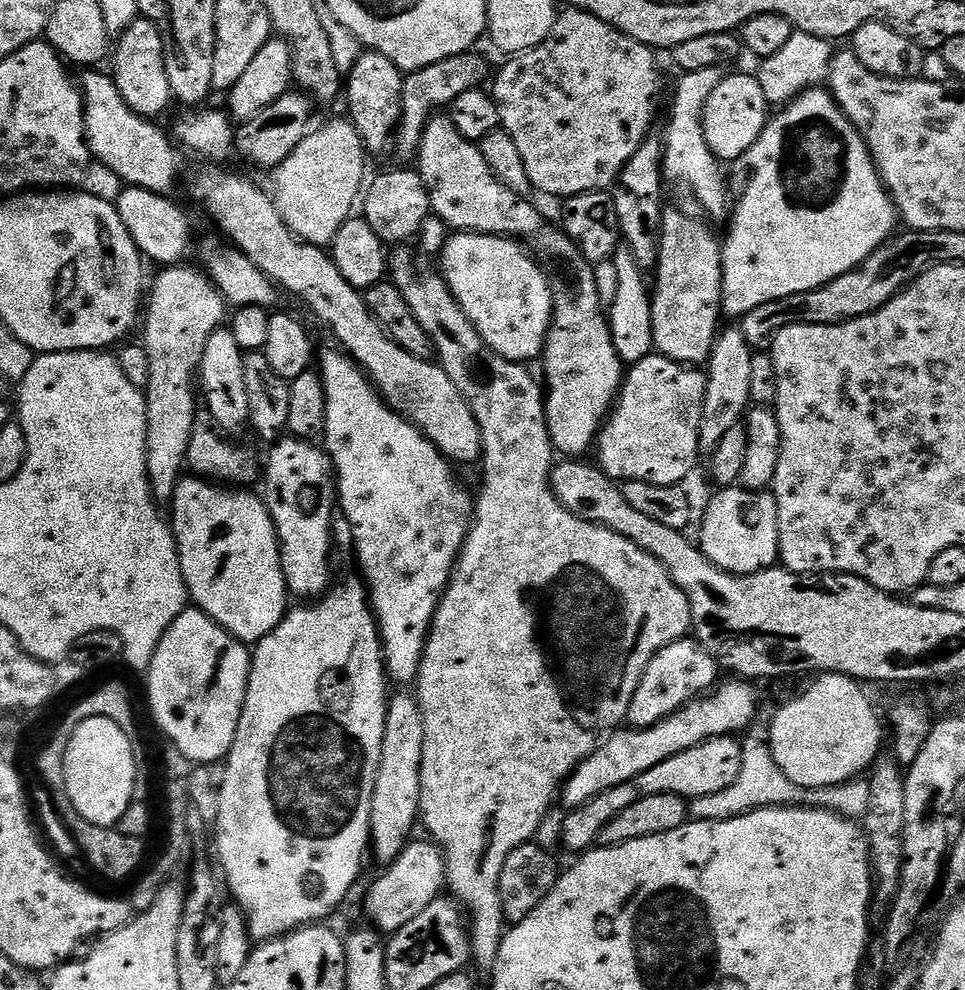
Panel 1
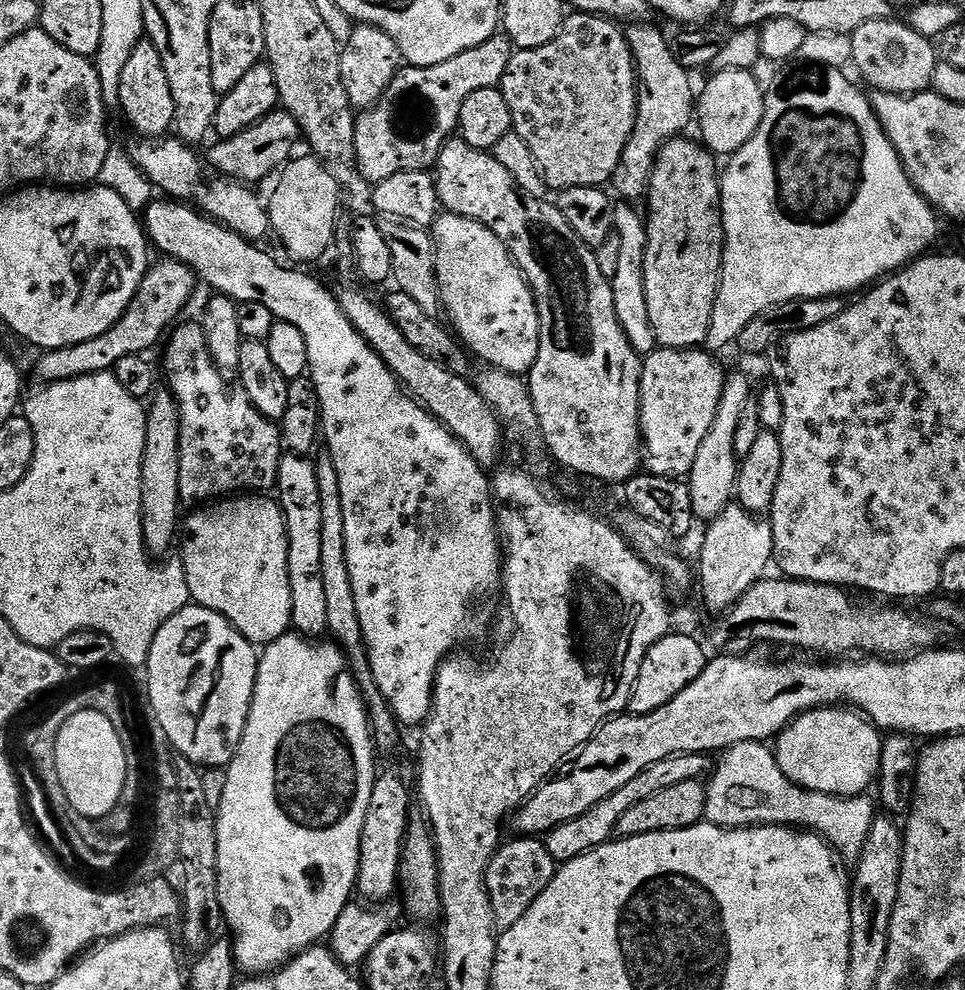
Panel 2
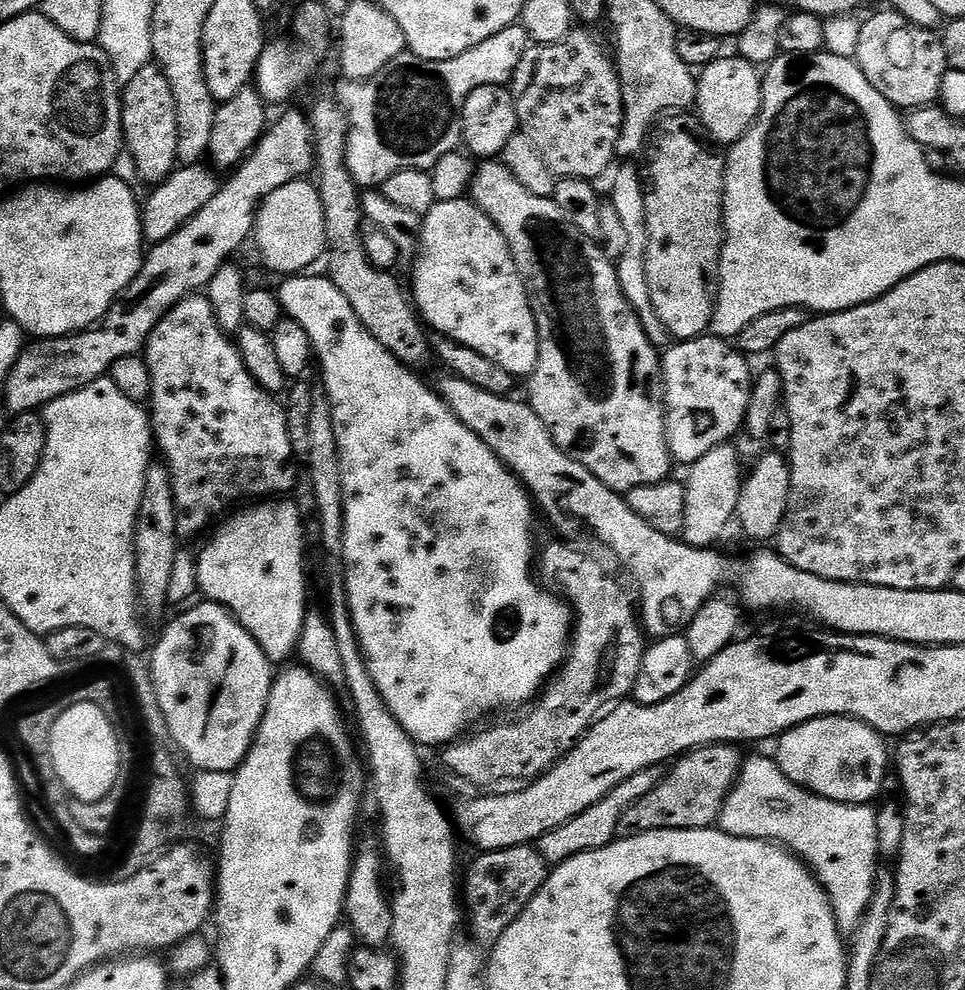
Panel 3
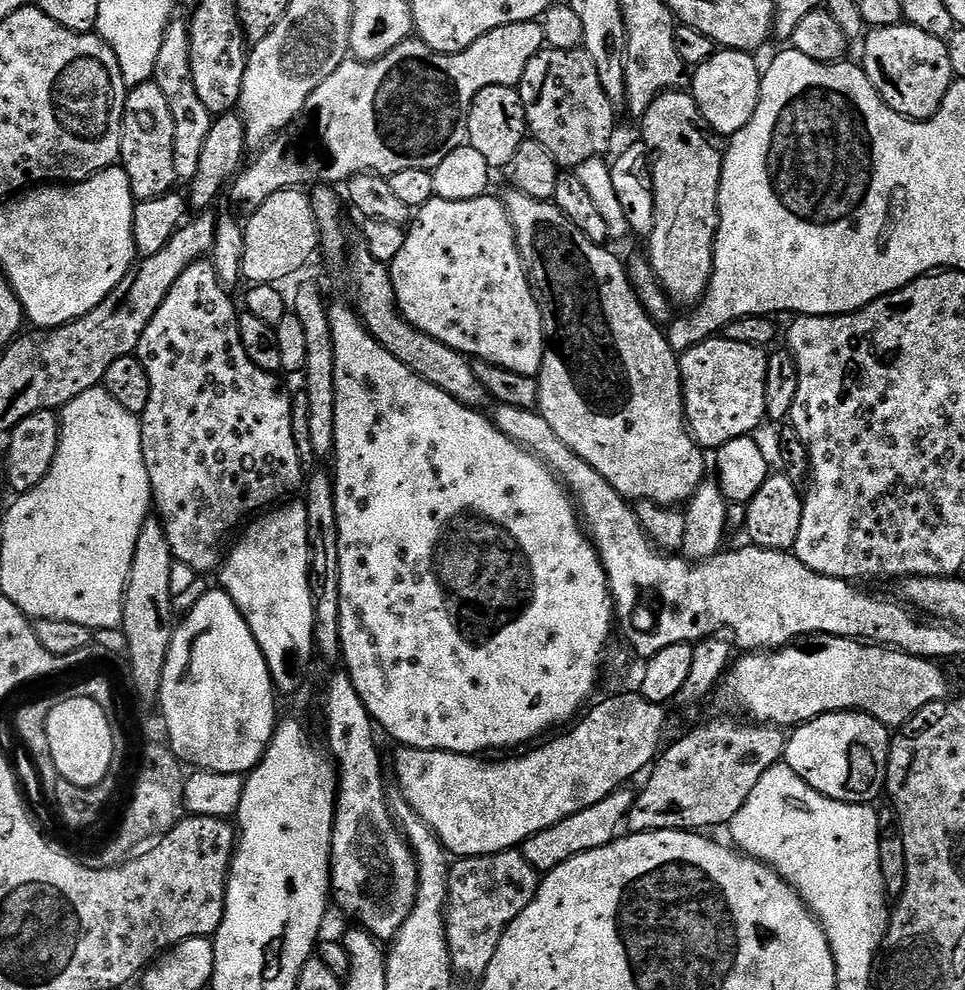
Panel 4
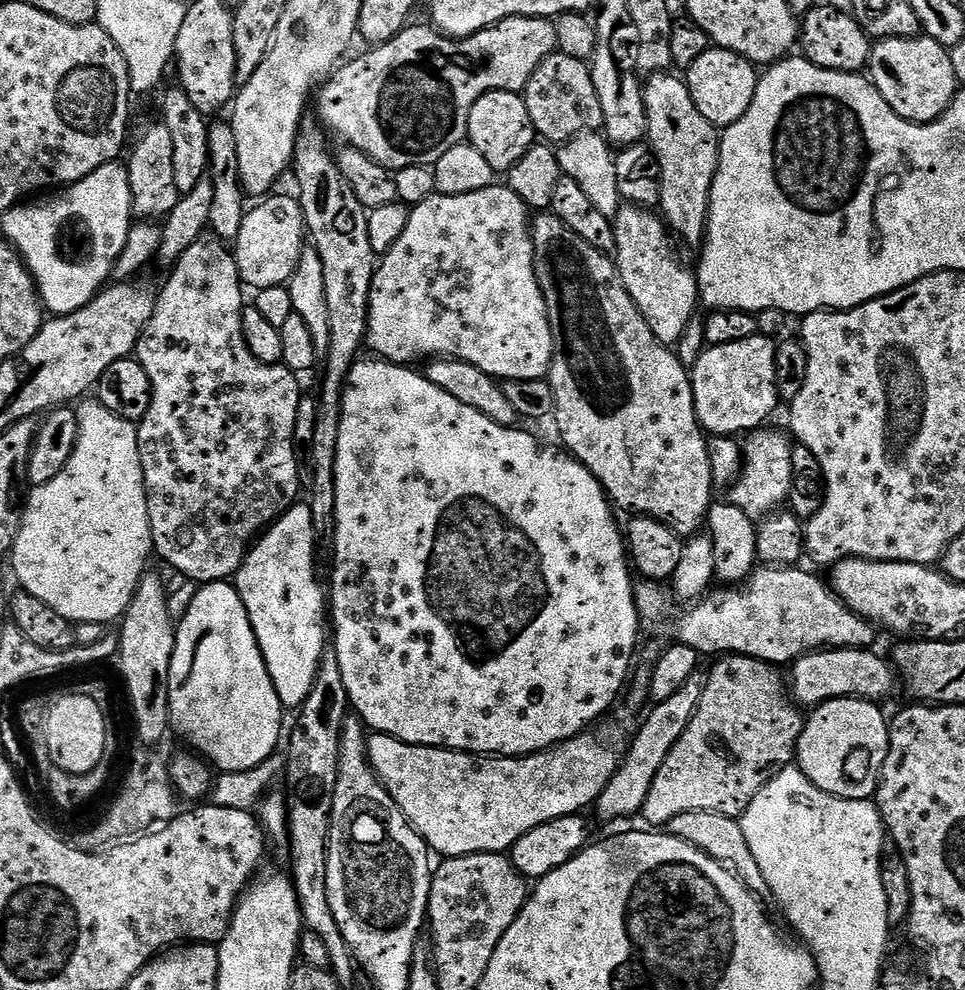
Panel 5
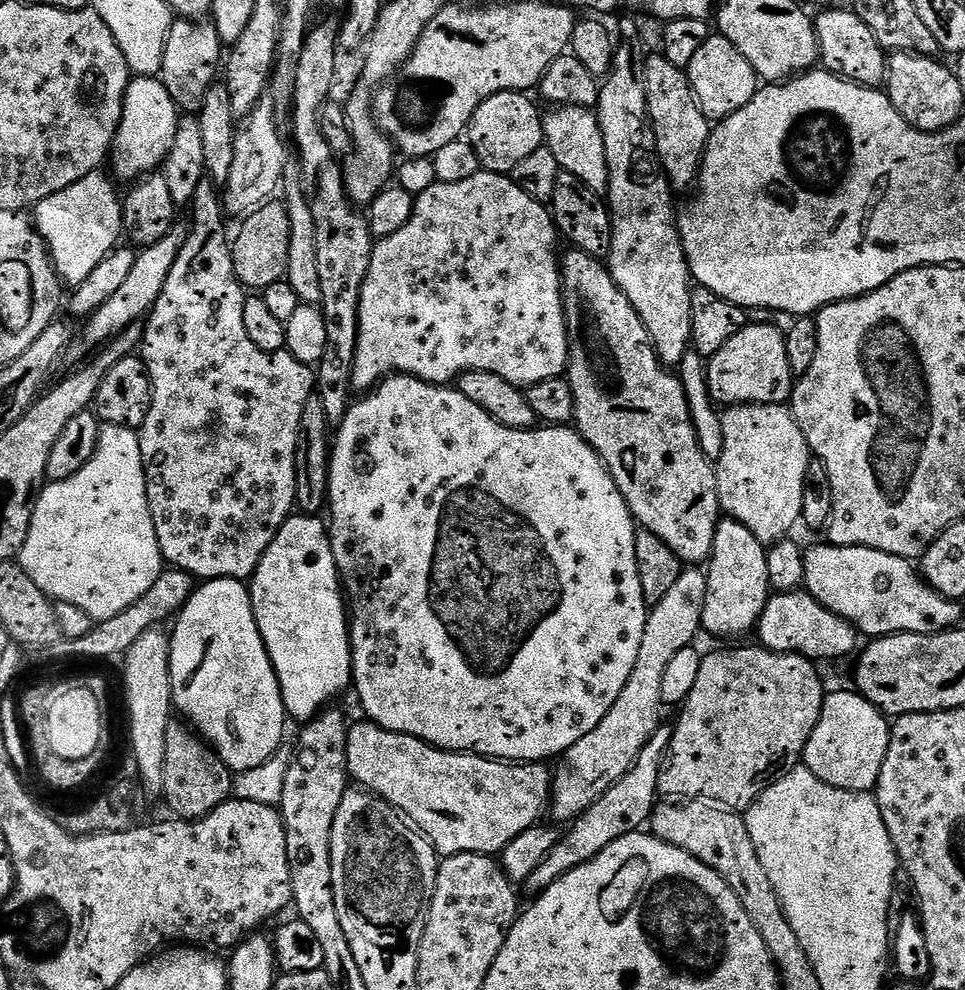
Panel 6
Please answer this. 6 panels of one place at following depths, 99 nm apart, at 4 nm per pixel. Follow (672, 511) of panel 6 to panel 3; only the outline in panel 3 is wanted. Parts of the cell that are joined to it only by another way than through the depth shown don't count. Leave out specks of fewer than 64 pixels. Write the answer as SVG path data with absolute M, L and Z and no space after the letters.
M484 162L475 169L470 187L470 199L491 218L494 226L498 226L498 230L502 230L502 234L510 246L510 254L514 258L518 274L524 279L524 289L528 292L532 313L536 316L536 329L540 335L538 362L527 381L529 384L526 400L538 414L538 418L542 418L542 422L546 422L546 430L550 430L554 442L563 452L570 454L570 458L574 458L574 462L582 462L582 466L586 466L586 470L590 470L590 474L594 474L594 478L606 482L606 486L610 486L621 494L627 494L638 486L646 486L669 479L673 475L674 461L672 452L668 448L668 436L666 435L664 389L660 371L662 356L658 349L651 344L650 338L643 330L642 322L639 321L638 314L622 292L622 286L619 285L616 273L617 265L604 253L604 249L597 241L586 238L581 232L574 230L574 226L570 226L570 222L566 222L566 214L562 214L562 210L558 210L558 206L551 198L530 194L530 190L526 190L526 186L522 186L522 182L518 182L518 178L514 178L514 174L510 174L510 170L506 170L506 166L502 163Z

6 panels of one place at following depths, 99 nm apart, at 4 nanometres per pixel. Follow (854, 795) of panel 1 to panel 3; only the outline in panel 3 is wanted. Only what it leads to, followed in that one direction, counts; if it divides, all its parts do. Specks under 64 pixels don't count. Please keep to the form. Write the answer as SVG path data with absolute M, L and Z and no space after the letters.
M771 755L752 756L743 761L736 785L730 790L720 811L718 827L721 832L738 838L770 840L799 856L820 881L828 901L832 904L836 925L841 933L850 934L858 926L868 909L868 903L876 889L876 860L880 856L878 846L877 809L867 804L843 804L815 796L807 788L798 786L780 769Z

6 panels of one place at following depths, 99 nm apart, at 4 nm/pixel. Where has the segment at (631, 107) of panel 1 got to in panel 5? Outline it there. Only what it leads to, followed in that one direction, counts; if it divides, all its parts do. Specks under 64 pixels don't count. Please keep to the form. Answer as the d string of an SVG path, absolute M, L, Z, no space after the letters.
M557 50L547 56L534 70L522 95L526 110L530 110L530 122L534 122L537 137L549 145L559 146L584 132L604 127L602 102L598 102L598 90L594 90L591 67L583 60L570 58L570 54Z

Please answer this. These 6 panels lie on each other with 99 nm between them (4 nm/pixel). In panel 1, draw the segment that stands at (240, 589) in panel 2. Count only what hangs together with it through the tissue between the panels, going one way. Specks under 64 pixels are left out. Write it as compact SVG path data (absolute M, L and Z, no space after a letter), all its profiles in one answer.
M203 478L191 479L181 479L170 501L170 527L176 539L182 578L188 587L191 603L216 624L227 628L231 636L255 646L283 622L290 608L290 593L282 574L276 527L263 499L257 493L255 496L252 490L229 490Z

